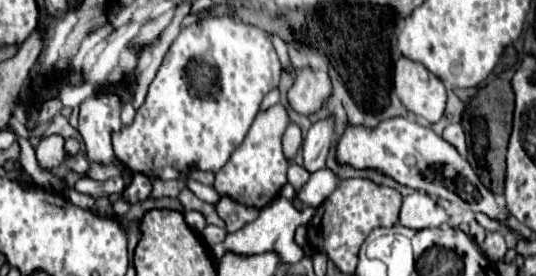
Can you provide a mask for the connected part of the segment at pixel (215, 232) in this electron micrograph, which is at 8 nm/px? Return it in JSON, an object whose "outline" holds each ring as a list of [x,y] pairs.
{"outline":[[[207,225],[202,233],[209,246],[223,242],[227,235],[227,231],[224,228],[213,225]]]}

